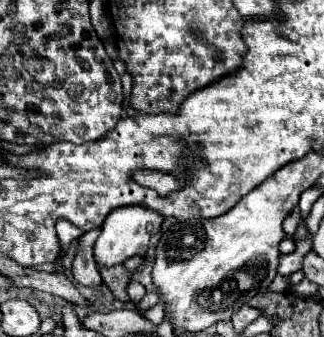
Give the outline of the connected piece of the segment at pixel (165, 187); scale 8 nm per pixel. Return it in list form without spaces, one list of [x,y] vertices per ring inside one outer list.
[[[140,170],[134,174],[134,180],[142,186],[150,186],[154,188],[158,194],[168,194],[172,190],[178,190],[184,182],[178,180],[172,174],[164,174],[164,172],[156,172],[156,170]]]

